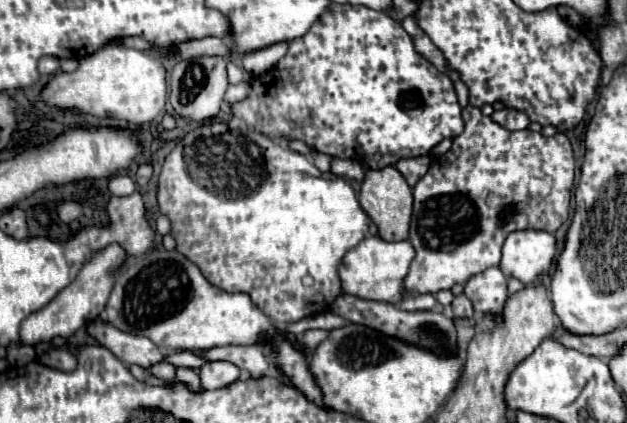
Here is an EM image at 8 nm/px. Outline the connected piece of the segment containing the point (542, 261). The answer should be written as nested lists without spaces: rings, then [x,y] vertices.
[[[513,231],[507,235],[501,251],[501,271],[529,285],[549,271],[557,255],[555,237],[545,231]]]

